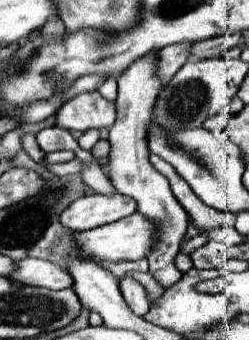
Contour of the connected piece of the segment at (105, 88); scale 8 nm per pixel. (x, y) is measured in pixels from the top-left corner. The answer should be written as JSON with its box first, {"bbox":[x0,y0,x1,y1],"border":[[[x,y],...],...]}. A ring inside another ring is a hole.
{"bbox":[96,77,116,99],"border":[[[108,77],[104,79],[104,83],[100,83],[100,87],[96,89],[98,93],[102,93],[106,99],[116,99],[116,79],[114,77]]]}

